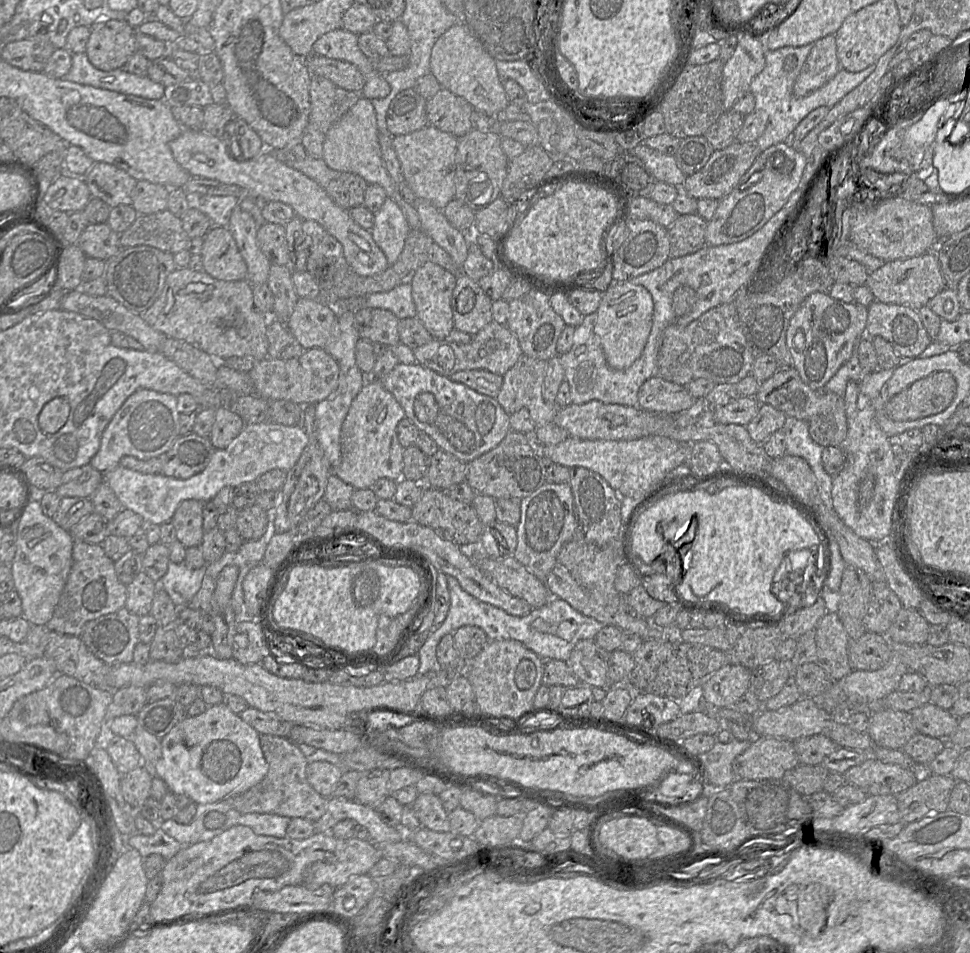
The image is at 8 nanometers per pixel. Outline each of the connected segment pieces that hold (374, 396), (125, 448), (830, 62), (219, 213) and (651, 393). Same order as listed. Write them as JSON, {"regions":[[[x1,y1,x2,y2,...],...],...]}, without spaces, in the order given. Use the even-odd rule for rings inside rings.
{"regions":[[[369,378,353,399,340,432,341,461,332,473,355,489,370,488,378,479,402,478,403,450,398,441,397,425,405,417,403,407,382,383]],[[150,389,131,394,105,428,98,452,90,460,93,468,106,473,117,468,124,456,150,459,166,453,179,436,177,396]],[[827,35,814,43,794,82,794,94,798,97,810,95,831,80,839,69,835,35]],[[193,192,187,193,186,196,189,208,197,208,205,213,213,226,228,227,232,211,240,203,240,199,231,195,205,195]],[[654,375,639,388,638,407,652,413,678,415,708,406,701,406,701,402,691,396,685,386]]]}

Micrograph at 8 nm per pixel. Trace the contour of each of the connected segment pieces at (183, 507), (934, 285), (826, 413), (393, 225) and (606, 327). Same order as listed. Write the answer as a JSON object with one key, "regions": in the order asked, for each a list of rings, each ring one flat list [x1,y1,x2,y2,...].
{"regions":[[[195,499,181,502,171,522,176,530,176,539,186,548,201,545,205,533,203,502]],[[927,252,920,256,885,261,882,267,869,272,865,285,870,289,876,301,909,306,918,310,944,290,947,287,947,282,935,252]],[[794,367,779,368,770,378,761,382,755,395,759,404,769,404,782,411,788,417,803,420,808,425,809,435,814,442,822,447,839,446,847,436,847,420,843,397,823,390,814,390,806,385]],[[387,197,380,210,374,214,371,235,384,252,389,266,398,260,410,229,400,205]],[[614,282,605,292,596,311,594,333,598,337,610,368,624,370,641,355,647,342,653,320,653,299,643,286,632,282]]]}

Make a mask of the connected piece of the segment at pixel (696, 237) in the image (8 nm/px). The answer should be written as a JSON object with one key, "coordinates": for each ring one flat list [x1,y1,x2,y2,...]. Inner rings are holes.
{"coordinates":[[697,213,678,215,667,228,670,240,670,257,677,258,692,254,706,245,705,221]]}

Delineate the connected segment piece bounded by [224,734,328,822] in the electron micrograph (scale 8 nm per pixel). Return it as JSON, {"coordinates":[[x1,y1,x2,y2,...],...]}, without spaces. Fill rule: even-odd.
{"coordinates":[[260,734,260,746,268,764,266,776,247,791,224,799,240,813,267,813,289,818,317,821,327,809,327,799,309,784,306,777,307,760,298,745,290,739]]}

